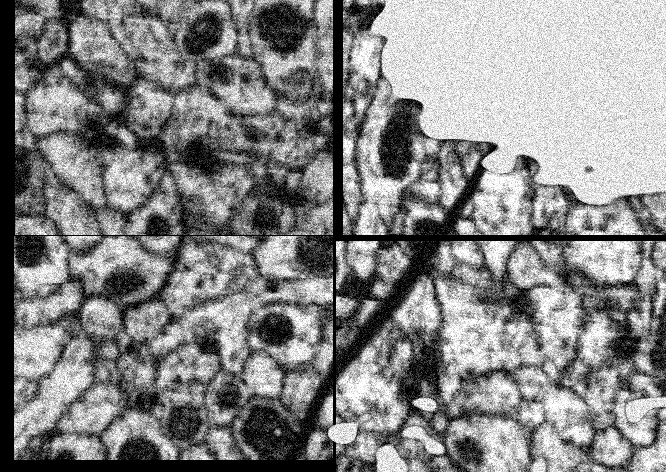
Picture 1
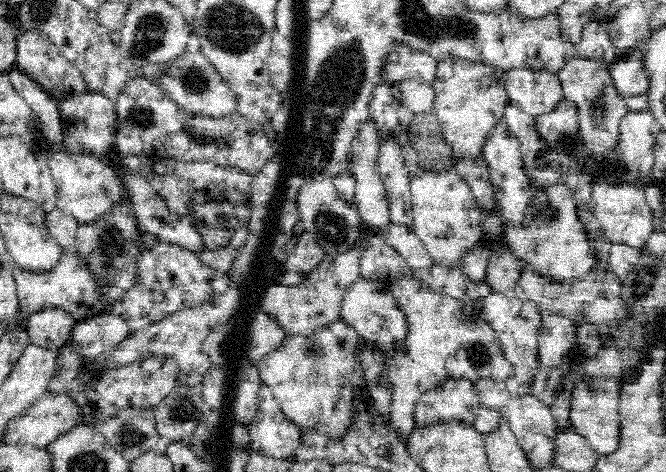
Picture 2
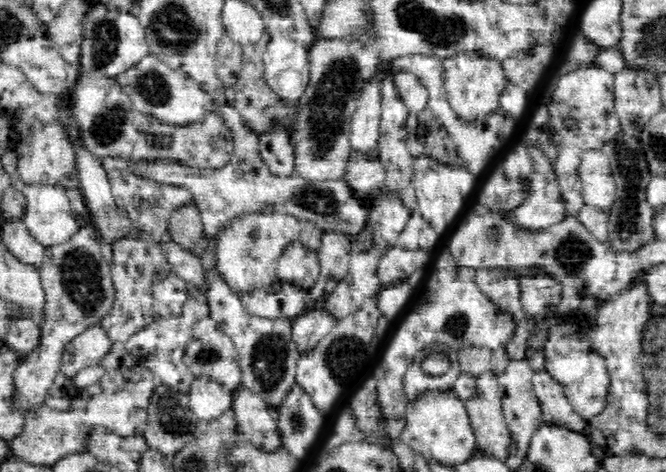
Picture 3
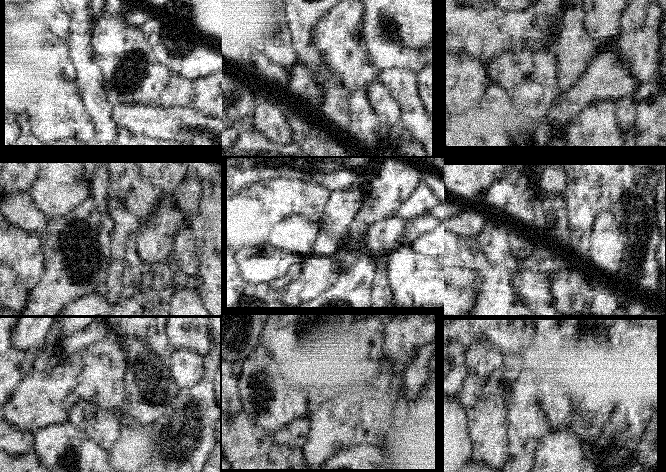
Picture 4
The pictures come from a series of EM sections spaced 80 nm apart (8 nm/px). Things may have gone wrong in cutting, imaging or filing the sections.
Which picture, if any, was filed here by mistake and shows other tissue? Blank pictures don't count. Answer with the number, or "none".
none

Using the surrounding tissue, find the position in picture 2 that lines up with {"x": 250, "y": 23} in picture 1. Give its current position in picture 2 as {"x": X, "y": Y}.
{"x": 197, "y": 26}

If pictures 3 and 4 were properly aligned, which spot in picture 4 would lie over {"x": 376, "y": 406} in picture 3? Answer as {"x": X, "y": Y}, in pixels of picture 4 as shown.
{"x": 384, "y": 404}

